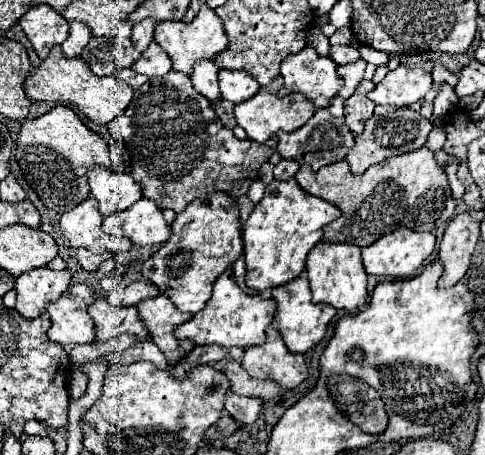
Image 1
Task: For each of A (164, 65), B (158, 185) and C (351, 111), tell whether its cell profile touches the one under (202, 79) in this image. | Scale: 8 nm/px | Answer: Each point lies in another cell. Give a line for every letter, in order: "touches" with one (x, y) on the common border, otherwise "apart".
A: apart
B: touches (197, 90)
C: apart

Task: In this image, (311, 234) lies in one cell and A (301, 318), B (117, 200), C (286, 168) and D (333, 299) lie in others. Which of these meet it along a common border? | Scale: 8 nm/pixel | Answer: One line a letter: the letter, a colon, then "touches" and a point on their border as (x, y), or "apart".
A: touches (286, 281)
B: apart
C: touches (283, 179)
D: touches (308, 253)

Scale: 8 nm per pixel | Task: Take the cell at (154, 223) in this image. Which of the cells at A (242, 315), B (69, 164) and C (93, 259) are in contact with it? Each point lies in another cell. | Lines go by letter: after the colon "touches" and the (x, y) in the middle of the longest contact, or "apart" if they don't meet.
A: apart
B: apart
C: apart

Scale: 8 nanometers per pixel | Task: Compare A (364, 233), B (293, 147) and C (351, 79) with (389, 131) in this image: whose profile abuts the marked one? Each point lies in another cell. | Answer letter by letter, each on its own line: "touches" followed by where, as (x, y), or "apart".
A: touches (379, 162)
B: touches (351, 146)
C: apart

